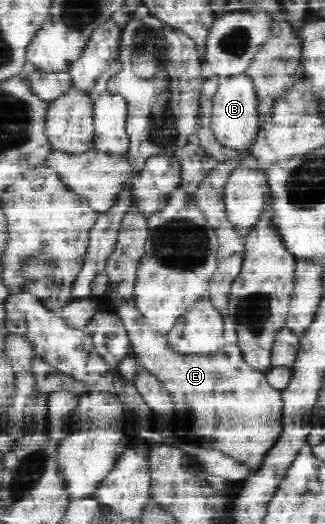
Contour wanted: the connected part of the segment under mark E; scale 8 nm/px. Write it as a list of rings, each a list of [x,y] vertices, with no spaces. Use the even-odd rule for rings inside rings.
[[[134,298],[118,304],[116,314],[125,325],[129,343],[142,365],[170,392],[173,407],[188,411],[194,435],[212,439],[196,440],[196,443],[202,443],[206,449],[220,449],[256,471],[264,453],[276,443],[282,431],[281,390],[268,383],[264,372],[252,369],[244,361],[237,344],[225,345],[220,351],[207,354],[183,354],[172,348],[165,333],[148,325]]]

